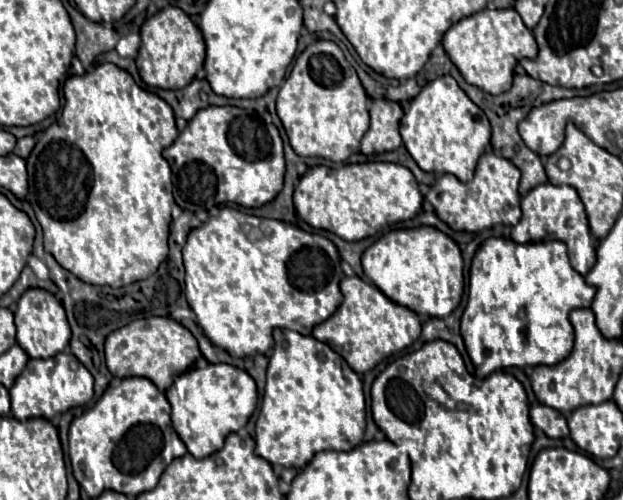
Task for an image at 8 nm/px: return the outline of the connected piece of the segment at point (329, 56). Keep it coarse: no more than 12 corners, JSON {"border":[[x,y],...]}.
{"border":[[334,42],[310,44],[276,98],[298,156],[344,162],[368,96]]}

